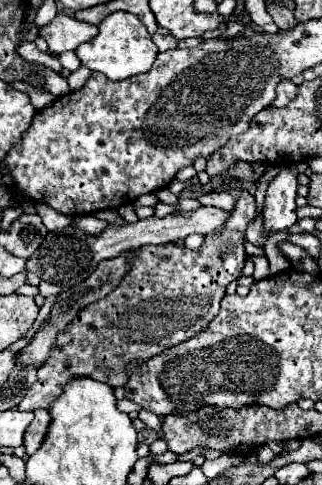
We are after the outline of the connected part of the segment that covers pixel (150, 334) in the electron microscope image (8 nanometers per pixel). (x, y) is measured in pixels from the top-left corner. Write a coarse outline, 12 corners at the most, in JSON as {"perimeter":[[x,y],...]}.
{"perimeter":[[242,190],[200,250],[132,250],[114,292],[58,332],[16,410],[202,332],[246,262]]}

